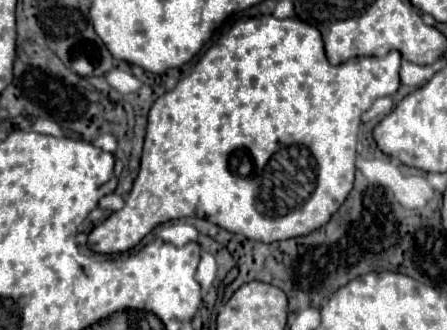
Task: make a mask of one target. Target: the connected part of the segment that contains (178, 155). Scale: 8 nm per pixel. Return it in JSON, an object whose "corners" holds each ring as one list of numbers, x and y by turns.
{"corners":[[257,16,257,18,247,18,239,20,237,24,237,36,231,32,225,32,219,36,203,54,203,58,197,62,193,72,179,80,177,86,163,96,159,96,149,112,149,124,147,124,147,136,145,136,145,148,141,156,141,170,133,182,133,188,129,192,129,198,125,200,125,206,119,212,113,212,105,222,97,224,89,236,87,236,87,246,93,252,99,254,117,254,117,252,127,252,131,250,145,234,149,234,155,226,177,220,183,216,197,216,197,218,207,218,209,222,229,230,229,232,239,232,247,236,249,240,259,240,259,242,277,242,277,240,287,240,287,238,297,238,313,232,315,228,321,228,327,224,327,220,337,212,337,208,345,202,347,194,353,188,353,178,355,178,355,156,357,156,357,132,361,124,361,114,371,108,371,104,381,98,381,96,391,96,399,88,399,68,401,68,401,54,397,50,389,52,385,58,351,58,339,66,331,66,325,58,323,50,323,40,321,34,315,26,301,22,297,18,275,18,275,16]]}

